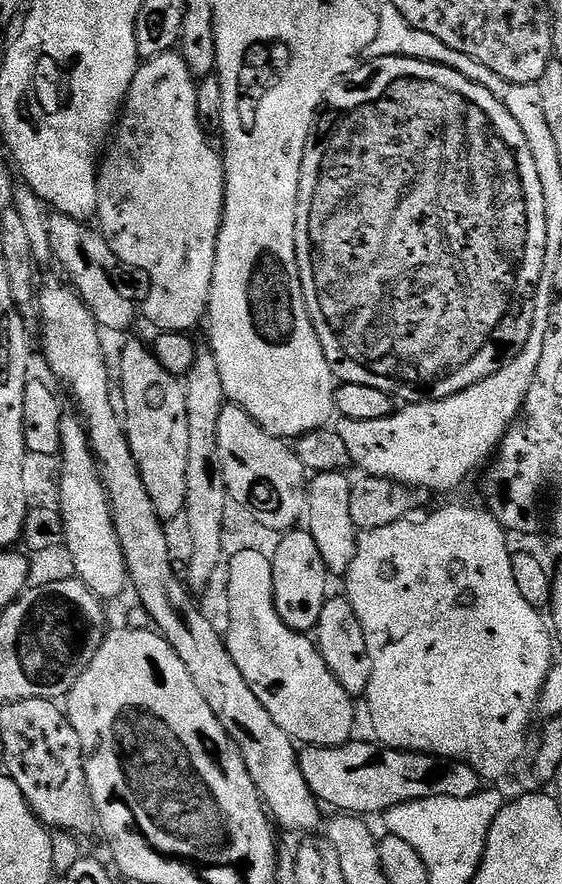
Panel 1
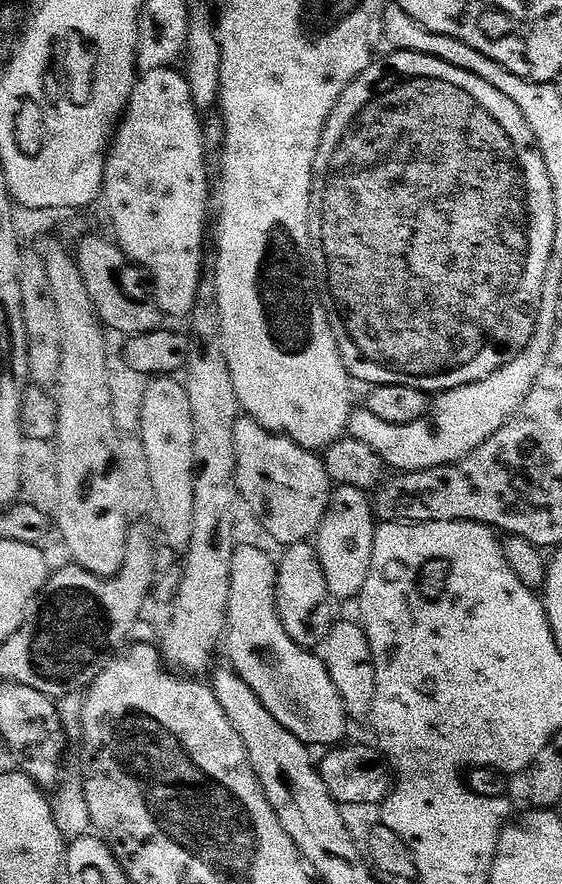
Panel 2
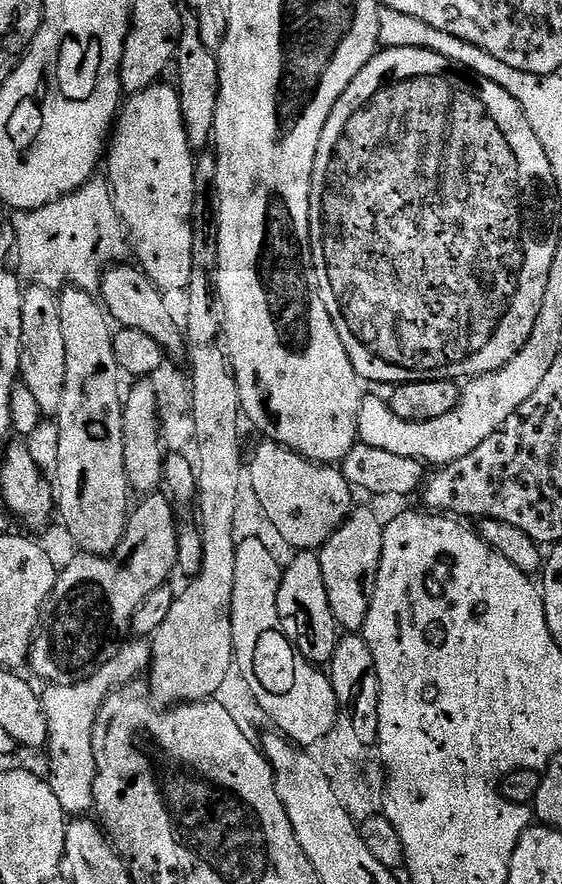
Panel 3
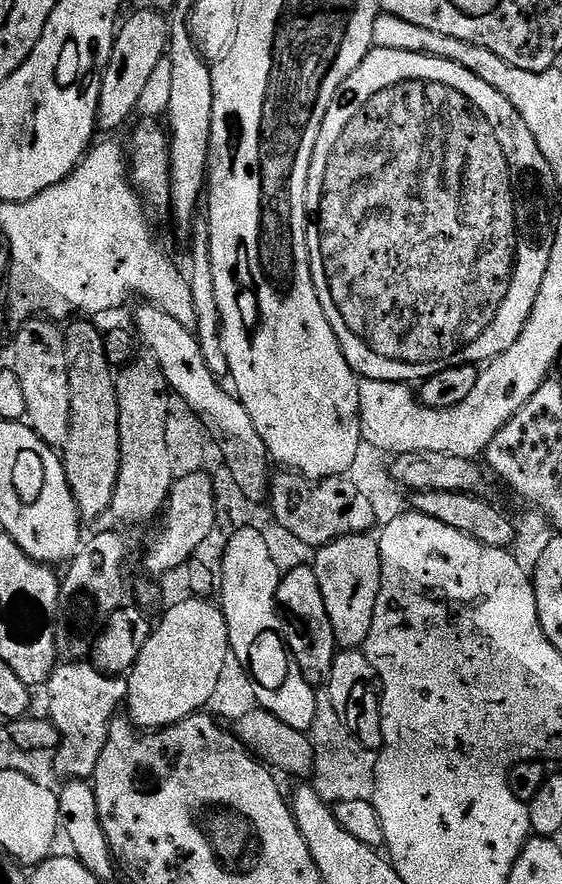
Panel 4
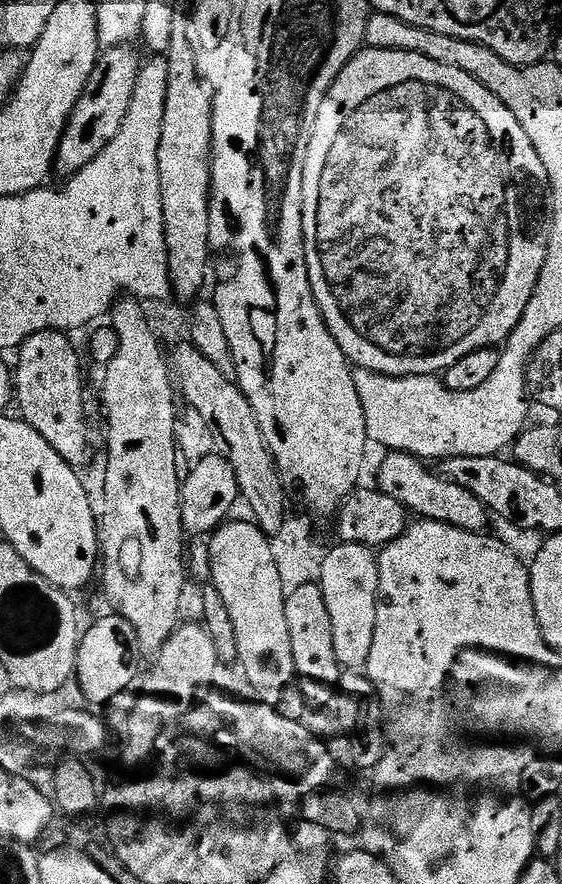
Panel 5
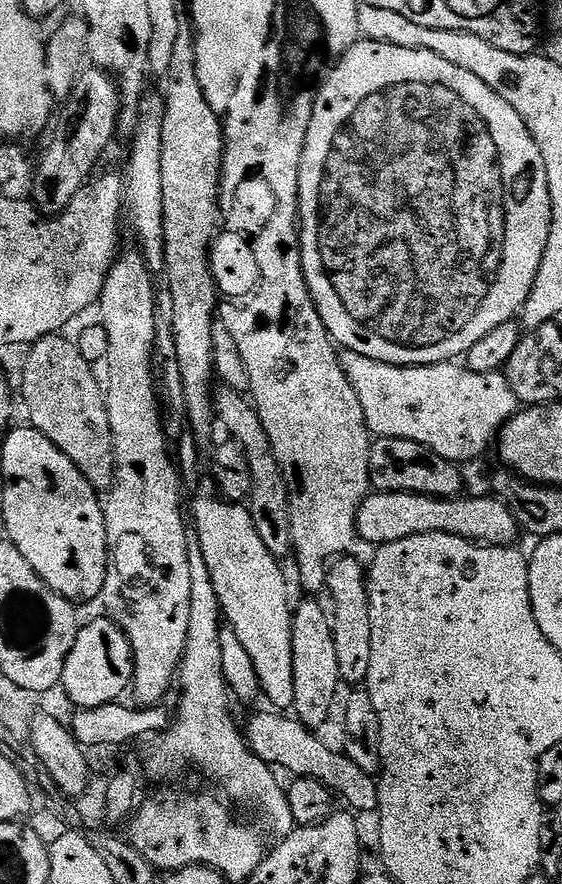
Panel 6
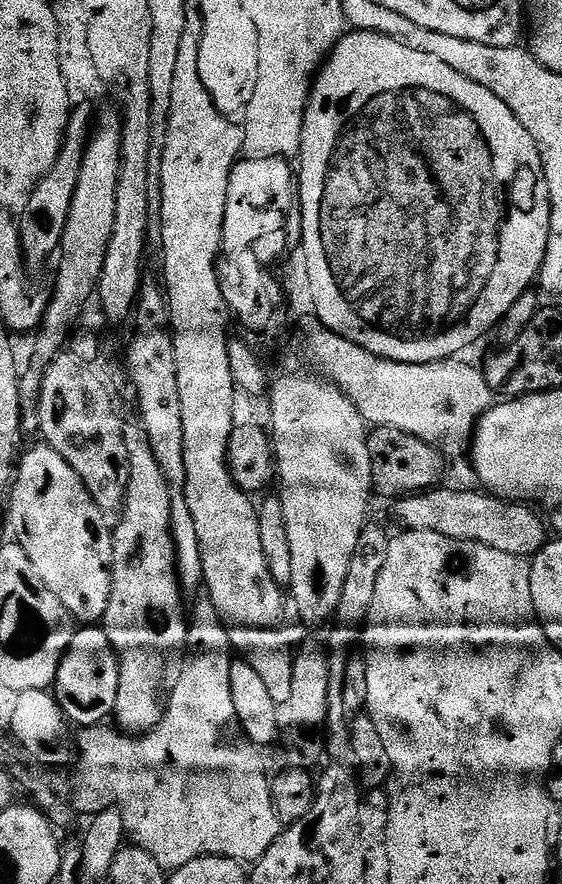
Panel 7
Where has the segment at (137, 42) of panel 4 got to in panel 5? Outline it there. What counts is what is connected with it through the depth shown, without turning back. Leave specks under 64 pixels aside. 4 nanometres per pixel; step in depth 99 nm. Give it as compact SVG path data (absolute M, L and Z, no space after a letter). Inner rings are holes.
M112 46L99 57L96 69L92 72L94 82L89 83L88 87L84 89L84 93L80 95L80 100L72 111L67 126L64 127L64 137L60 140L60 149L56 152L54 168L57 173L61 172L61 177L67 178L83 170L90 161L98 158L98 154L110 143L114 134L118 134L118 130L122 126L122 118L126 118L126 110L130 110L130 98L134 93L135 78L132 76L132 60L136 56L137 53L131 47Z

